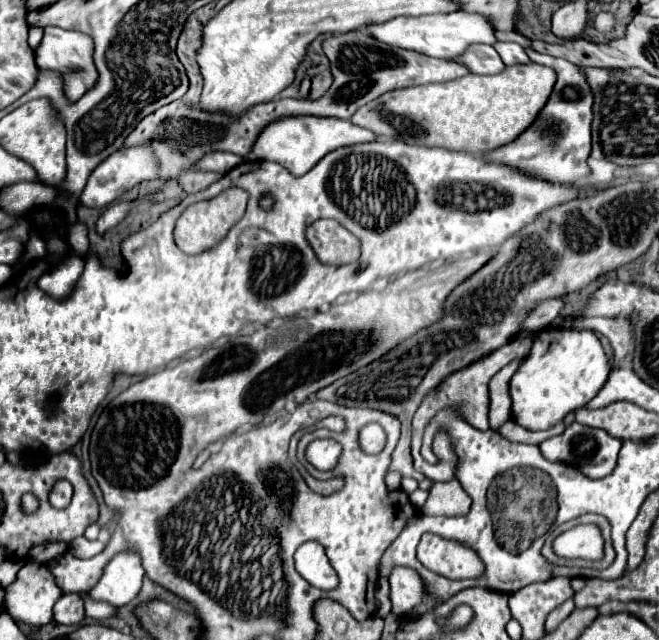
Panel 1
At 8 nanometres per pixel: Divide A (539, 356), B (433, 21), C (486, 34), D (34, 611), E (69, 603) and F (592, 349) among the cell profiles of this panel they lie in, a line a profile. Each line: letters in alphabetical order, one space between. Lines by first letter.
A F
B C
D
E

